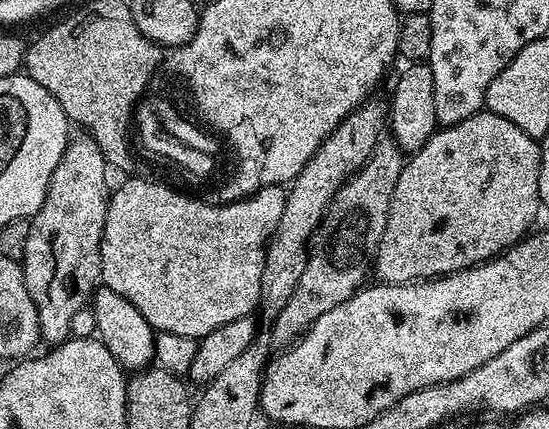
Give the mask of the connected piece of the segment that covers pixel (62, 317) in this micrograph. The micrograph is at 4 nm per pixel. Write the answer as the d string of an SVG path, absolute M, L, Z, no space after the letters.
M89 136L75 137L52 172L44 204L30 219L28 244L21 260L24 284L39 312L39 332L46 344L70 337L72 316L87 309L102 276L100 244L108 201L108 167L100 148Z

